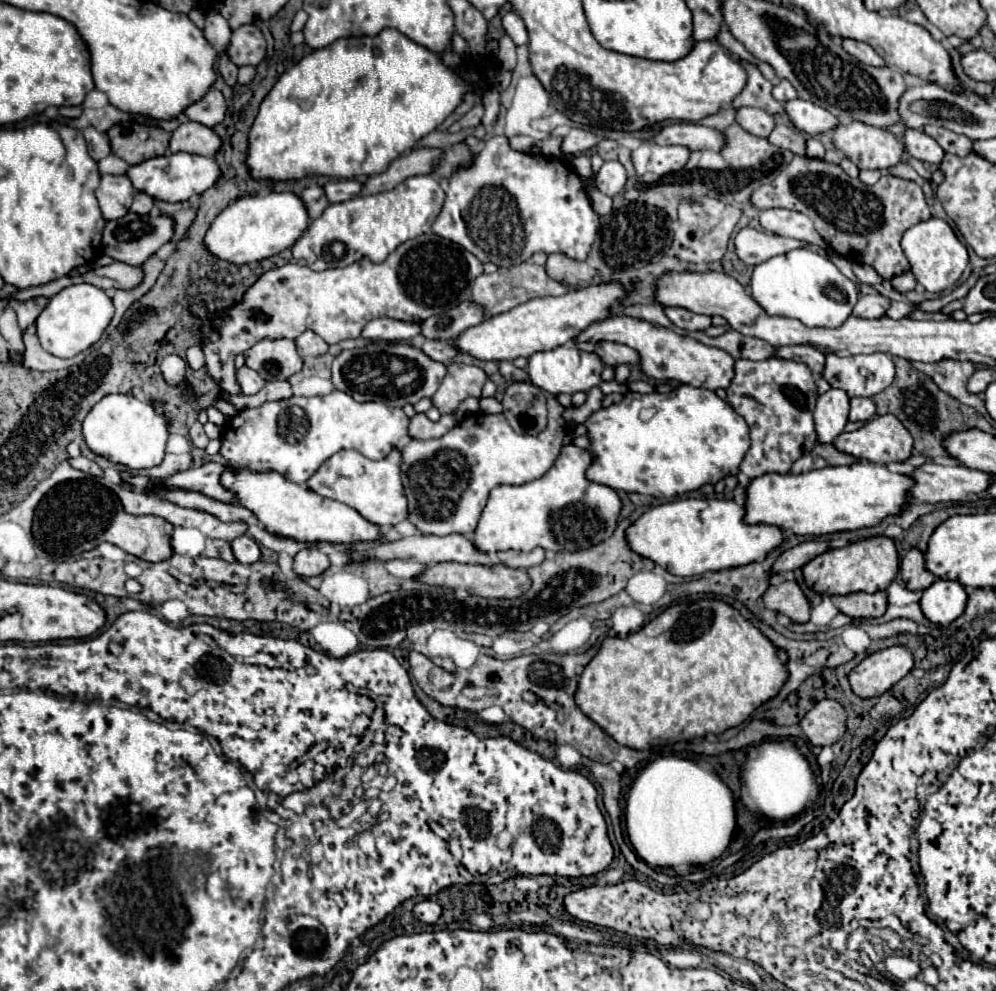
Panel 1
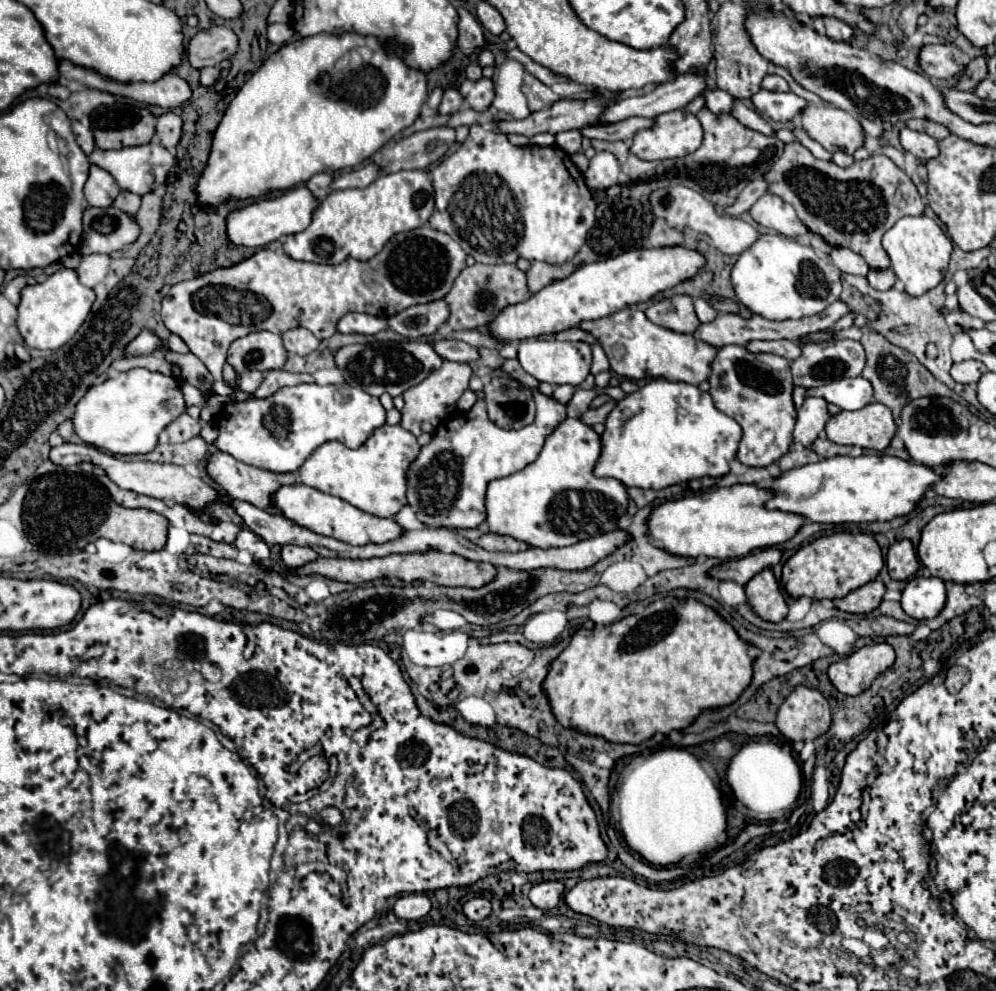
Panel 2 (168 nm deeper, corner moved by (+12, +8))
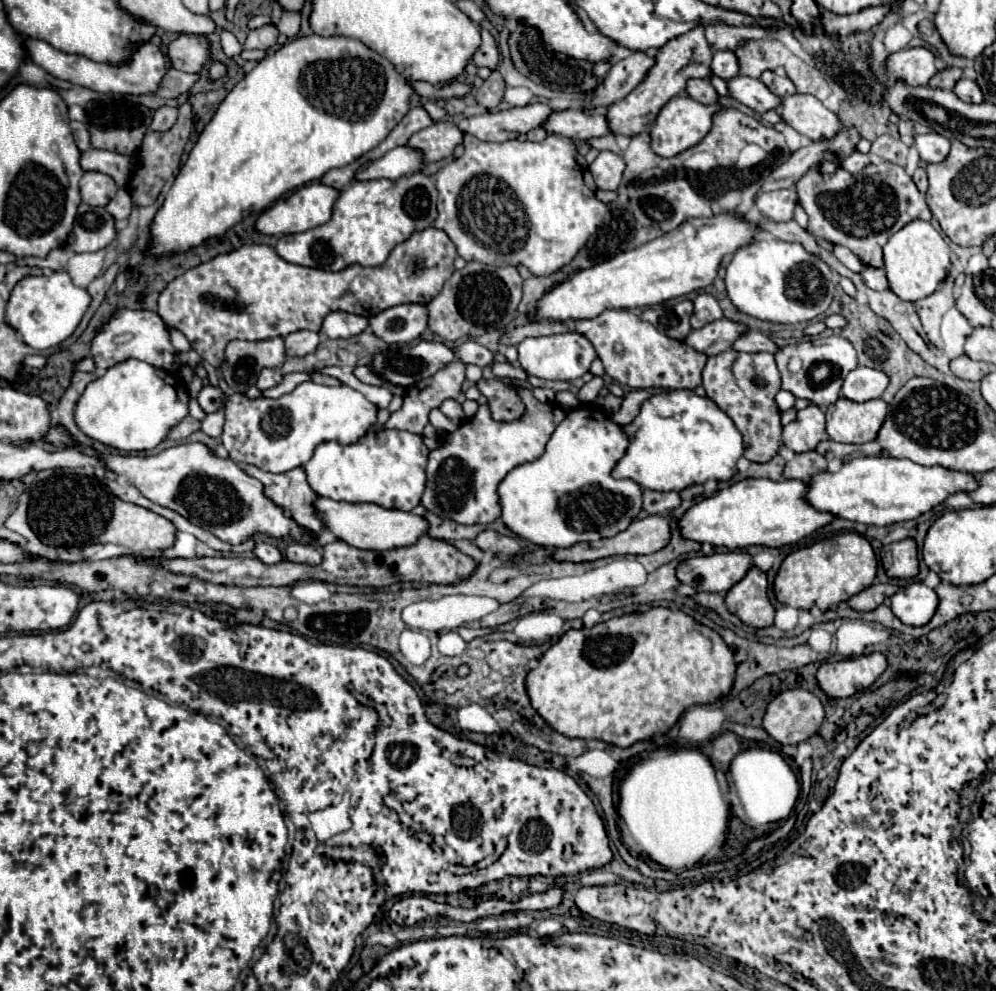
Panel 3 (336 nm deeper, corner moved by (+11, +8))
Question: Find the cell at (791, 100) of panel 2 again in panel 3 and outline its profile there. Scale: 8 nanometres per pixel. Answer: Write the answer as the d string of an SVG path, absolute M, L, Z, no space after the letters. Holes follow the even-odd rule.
M736 75L736 77L728 79L726 85L728 85L730 95L736 101L748 105L756 113L764 113L764 111L774 109L774 107L780 105L780 97L772 95L768 91L768 87L764 87L764 83L758 81L758 79L744 77L744 75Z

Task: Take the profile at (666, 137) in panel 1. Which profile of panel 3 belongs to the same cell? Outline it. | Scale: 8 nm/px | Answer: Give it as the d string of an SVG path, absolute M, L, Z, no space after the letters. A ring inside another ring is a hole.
M552 111L542 123L542 129L546 129L546 133L558 133L570 139L588 139L610 133L606 117L586 117L574 111Z

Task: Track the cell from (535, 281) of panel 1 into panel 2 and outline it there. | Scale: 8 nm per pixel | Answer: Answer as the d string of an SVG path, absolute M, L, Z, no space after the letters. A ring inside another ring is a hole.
M475 263L473 267L461 271L451 291L445 295L445 301L451 307L451 317L447 323L453 329L483 329L503 307L519 303L527 297L529 297L527 275L515 263L505 263L505 265Z

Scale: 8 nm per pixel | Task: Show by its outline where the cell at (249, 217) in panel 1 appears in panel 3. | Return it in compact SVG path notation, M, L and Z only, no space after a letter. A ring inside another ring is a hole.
M310 183L300 187L298 191L278 199L270 209L266 209L258 221L256 221L256 229L260 233L266 235L288 235L288 233L300 233L300 231L308 231L312 227L318 227L322 223L326 223L332 217L332 207L334 201L338 199L338 191L334 187L328 187L324 183Z

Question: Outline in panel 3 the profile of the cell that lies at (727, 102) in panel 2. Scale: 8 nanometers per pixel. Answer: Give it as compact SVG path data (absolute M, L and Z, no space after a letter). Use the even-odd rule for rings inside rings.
M688 79L686 93L692 99L700 101L700 103L714 103L714 101L718 101L716 89L708 81L704 81L704 79Z

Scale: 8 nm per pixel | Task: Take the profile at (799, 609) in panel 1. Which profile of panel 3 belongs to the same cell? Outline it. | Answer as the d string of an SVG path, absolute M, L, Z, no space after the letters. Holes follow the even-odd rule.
M750 567L748 573L726 593L728 611L754 629L770 627L774 621L774 607L768 601L766 587L766 573Z

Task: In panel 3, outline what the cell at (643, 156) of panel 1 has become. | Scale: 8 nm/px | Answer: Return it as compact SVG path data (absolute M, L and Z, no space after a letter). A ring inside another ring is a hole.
M676 95L672 97L662 111L658 113L656 121L650 127L650 137L652 137L652 149L660 157L674 157L680 151L686 151L688 147L700 143L700 139L708 133L708 127L712 127L712 117L714 113L720 111L720 103L710 103L704 105L688 95Z

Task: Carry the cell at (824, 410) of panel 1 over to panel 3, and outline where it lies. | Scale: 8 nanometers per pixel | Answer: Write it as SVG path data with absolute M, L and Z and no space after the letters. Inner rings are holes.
M808 405L796 413L796 419L782 429L782 443L794 453L806 453L816 449L826 439L826 417L818 407Z

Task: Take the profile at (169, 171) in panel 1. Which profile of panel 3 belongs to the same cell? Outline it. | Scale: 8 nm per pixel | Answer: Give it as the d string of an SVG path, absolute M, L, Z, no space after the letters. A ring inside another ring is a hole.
M90 147L88 151L82 153L80 157L80 167L82 171L100 171L110 175L118 187L126 187L128 175L134 171L134 155L126 157L114 151L104 151Z

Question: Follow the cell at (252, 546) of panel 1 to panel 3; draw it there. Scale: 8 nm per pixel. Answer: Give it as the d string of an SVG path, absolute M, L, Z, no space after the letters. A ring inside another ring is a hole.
M258 543L256 549L254 549L254 555L256 555L262 563L268 563L268 565L282 561L282 553L280 553L274 545L270 545L270 543Z

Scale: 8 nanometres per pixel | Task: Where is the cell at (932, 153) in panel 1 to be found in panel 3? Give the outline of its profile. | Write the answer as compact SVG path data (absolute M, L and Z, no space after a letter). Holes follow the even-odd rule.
M930 131L926 135L916 137L916 149L918 149L922 161L940 163L950 153L950 141L944 135L940 135L936 131Z

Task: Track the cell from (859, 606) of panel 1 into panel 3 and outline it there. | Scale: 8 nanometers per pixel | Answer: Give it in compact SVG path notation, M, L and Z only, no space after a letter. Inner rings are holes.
M874 583L872 587L860 591L858 595L854 595L848 605L856 611L872 611L876 609L886 597L892 597L898 591L898 587L894 585L884 585L884 583Z

